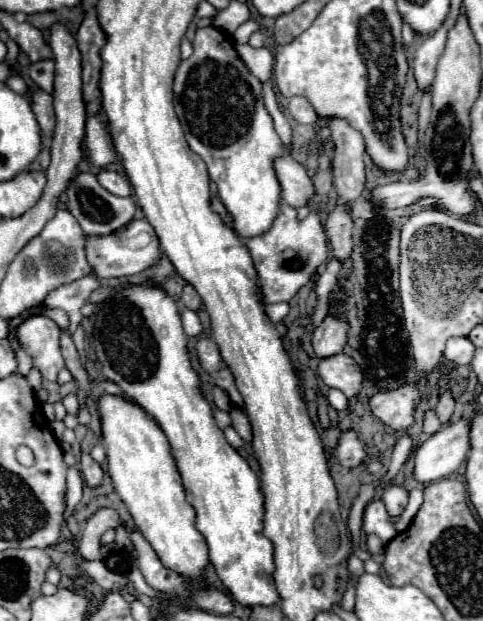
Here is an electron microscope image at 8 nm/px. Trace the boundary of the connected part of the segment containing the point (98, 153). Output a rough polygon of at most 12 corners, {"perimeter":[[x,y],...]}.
{"perimeter":[[100,115],[86,121],[86,151],[96,167],[118,161]]}

